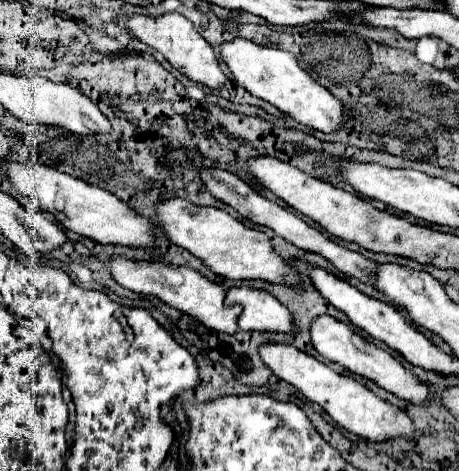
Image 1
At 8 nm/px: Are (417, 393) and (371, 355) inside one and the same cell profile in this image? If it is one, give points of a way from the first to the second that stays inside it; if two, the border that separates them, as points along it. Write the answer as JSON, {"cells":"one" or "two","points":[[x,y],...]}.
{"cells":"one","points":[[394,375]]}

